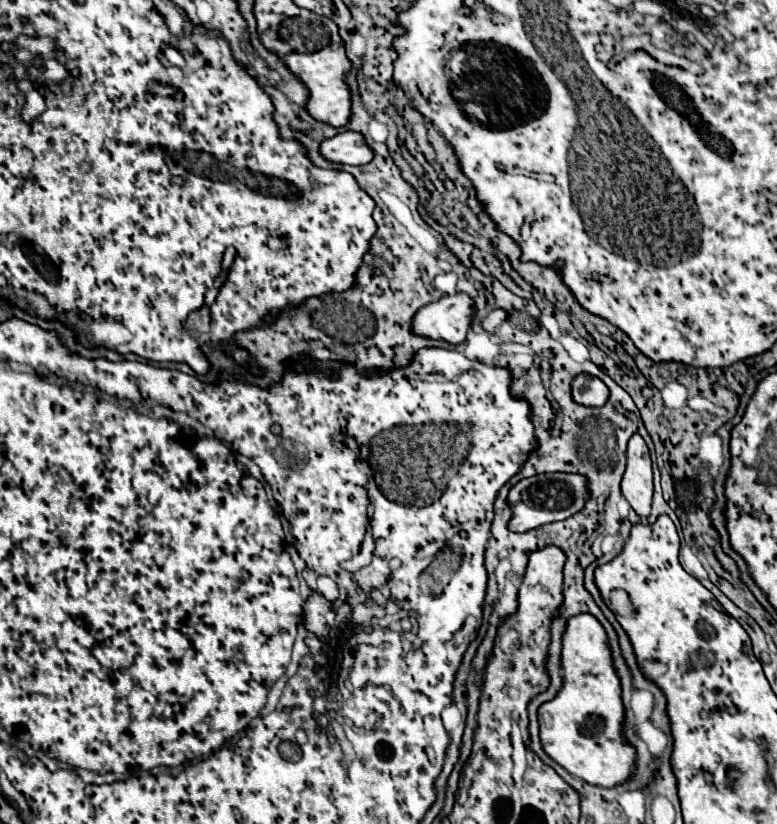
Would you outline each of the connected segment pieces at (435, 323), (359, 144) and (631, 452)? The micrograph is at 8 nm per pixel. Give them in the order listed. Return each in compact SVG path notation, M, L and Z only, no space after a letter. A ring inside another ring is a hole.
M464 292L442 296L438 302L432 302L418 310L414 316L412 328L420 336L442 338L450 344L460 344L466 340L466 334L472 326L472 298Z
M346 130L342 134L336 134L334 138L324 140L320 144L320 152L326 160L354 166L368 164L374 158L374 150L364 142L364 136L352 130Z
M634 434L628 442L628 466L622 478L622 494L636 510L638 516L646 518L652 508L652 460L650 450L640 434Z

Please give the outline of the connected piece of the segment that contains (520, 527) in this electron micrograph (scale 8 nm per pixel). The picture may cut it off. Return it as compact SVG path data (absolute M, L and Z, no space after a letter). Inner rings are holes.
M550 472L550 474L538 474L520 480L516 486L512 486L508 494L508 504L514 512L508 528L512 532L528 532L538 526L556 522L556 520L566 520L574 514L578 514L586 500L590 498L588 490L588 478L582 474L566 474L566 472Z

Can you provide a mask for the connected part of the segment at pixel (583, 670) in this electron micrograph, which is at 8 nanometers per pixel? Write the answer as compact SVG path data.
M578 614L568 620L562 638L562 668L562 690L538 710L540 738L546 754L588 784L614 788L628 782L636 750L632 750L630 742L624 742L626 716L620 698L620 678L614 668L606 630L592 614Z

